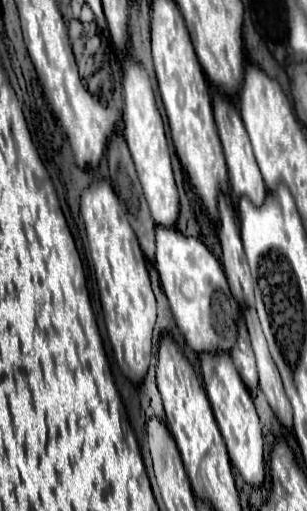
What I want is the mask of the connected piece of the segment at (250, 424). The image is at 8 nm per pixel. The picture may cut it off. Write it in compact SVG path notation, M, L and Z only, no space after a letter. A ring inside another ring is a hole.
M220 352L220 354L200 356L200 364L202 364L200 368L202 368L204 390L208 394L216 424L228 446L230 462L240 472L246 484L258 488L264 482L264 436L262 436L262 426L254 402L250 398L250 392L248 388L244 388L244 382L236 372L230 354Z

